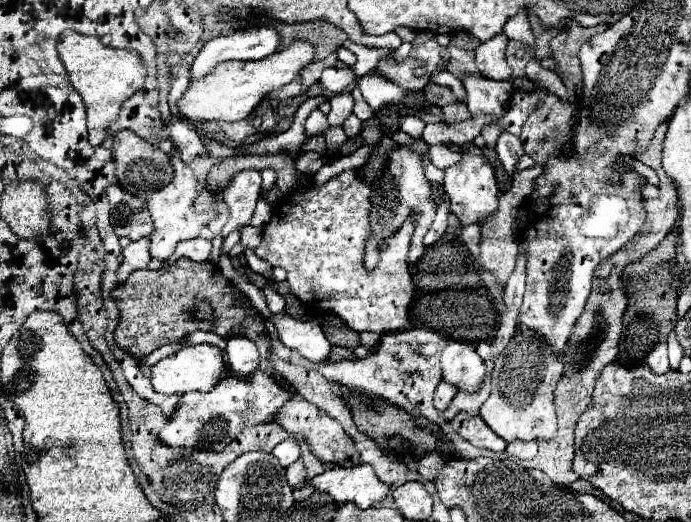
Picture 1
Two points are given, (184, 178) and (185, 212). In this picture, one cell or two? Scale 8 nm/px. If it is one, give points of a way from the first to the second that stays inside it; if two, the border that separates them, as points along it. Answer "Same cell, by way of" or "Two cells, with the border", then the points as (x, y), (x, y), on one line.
Same cell, by way of (186, 195)

